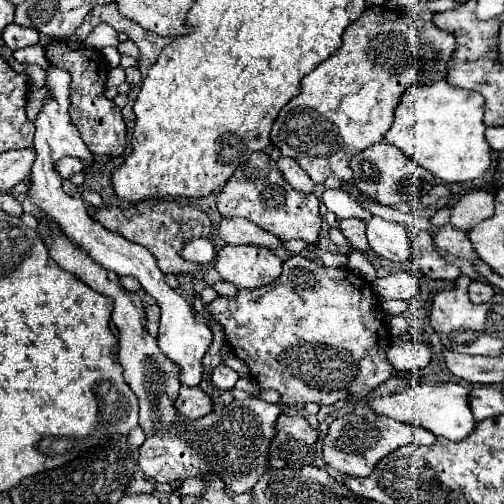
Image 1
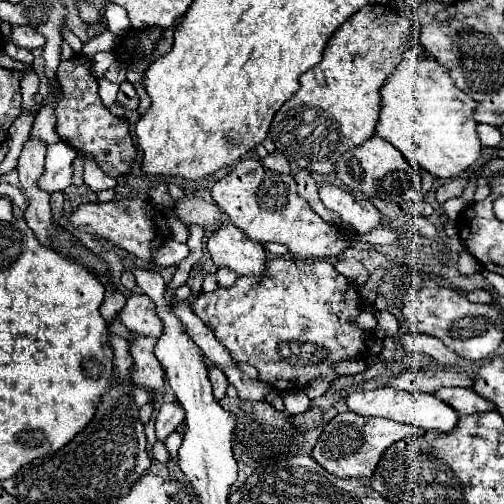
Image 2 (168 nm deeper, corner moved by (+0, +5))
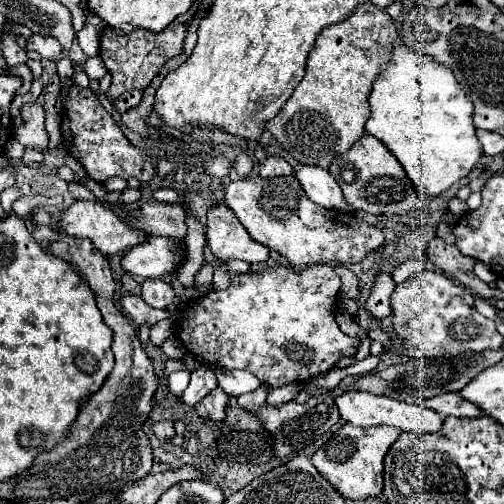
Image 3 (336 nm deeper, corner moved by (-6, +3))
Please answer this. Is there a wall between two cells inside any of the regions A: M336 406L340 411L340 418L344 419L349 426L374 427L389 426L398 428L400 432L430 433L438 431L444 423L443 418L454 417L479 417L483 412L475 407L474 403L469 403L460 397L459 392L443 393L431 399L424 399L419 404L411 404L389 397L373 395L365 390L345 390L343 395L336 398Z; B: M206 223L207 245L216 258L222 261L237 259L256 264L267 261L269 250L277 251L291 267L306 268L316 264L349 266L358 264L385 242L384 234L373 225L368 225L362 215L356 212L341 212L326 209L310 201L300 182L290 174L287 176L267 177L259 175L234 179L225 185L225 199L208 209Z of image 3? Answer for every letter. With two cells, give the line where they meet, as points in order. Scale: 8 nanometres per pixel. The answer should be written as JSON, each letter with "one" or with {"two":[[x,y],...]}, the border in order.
{"A":{"two":[[419,404],[426,408],[431,408],[443,417]]},"B":{"two":[[224,199],[244,229],[257,242],[269,249]]}}

